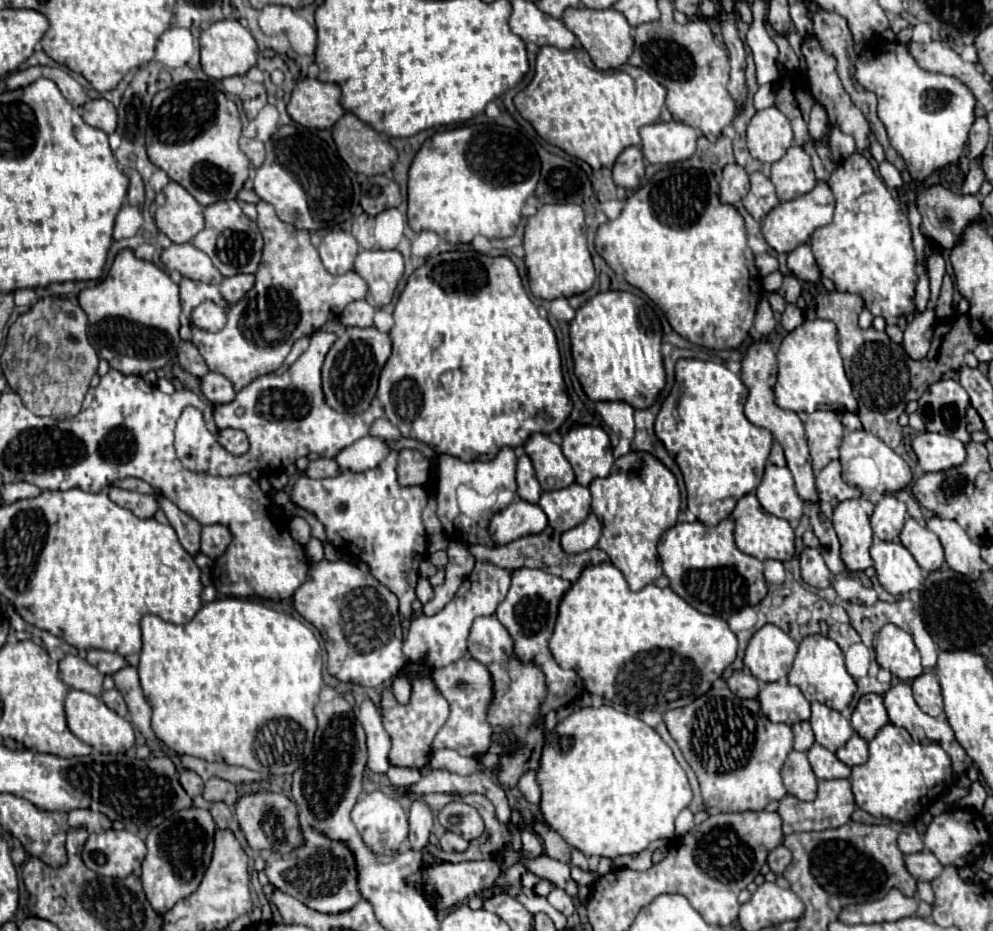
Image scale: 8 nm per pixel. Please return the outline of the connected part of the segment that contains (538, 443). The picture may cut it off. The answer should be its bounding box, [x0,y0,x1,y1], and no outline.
[524,433,574,491]

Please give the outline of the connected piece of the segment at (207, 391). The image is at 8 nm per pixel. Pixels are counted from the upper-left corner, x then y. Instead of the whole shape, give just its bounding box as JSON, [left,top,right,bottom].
[200,371,236,405]

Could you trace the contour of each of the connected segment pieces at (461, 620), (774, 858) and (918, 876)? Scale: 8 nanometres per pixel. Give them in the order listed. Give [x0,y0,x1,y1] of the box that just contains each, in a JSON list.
[[404,561,510,667],[768,845,792,875],[904,851,942,881]]

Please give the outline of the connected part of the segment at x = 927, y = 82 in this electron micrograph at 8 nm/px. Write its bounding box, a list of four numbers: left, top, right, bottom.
[856,41,976,181]

